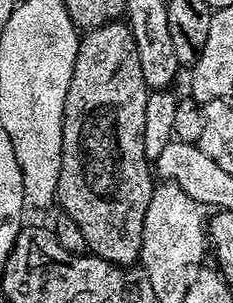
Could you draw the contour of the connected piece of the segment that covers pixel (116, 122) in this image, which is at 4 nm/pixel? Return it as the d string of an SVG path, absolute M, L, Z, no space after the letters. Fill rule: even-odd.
M120 20L108 21L103 27L88 30L80 38L74 75L63 109L62 166L55 201L58 206L61 204L64 213L79 223L92 256L122 267L132 266L140 258L143 219L155 188L151 161L145 156L143 147L150 92L143 79L143 67L139 67L139 51L128 24Z

